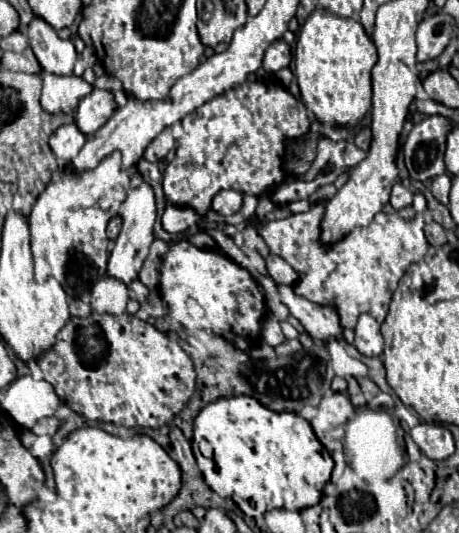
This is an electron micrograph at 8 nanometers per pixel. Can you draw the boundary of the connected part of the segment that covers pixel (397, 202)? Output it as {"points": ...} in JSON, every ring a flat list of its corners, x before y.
{"points":[[397,182,397,184,393,186,393,190,391,190,389,204,393,206,393,210,401,210,401,208,409,206,409,204,411,204,411,194,409,194,409,190,405,190,405,188]]}

